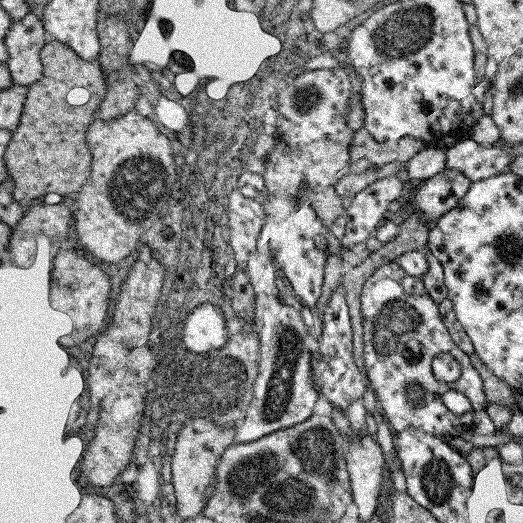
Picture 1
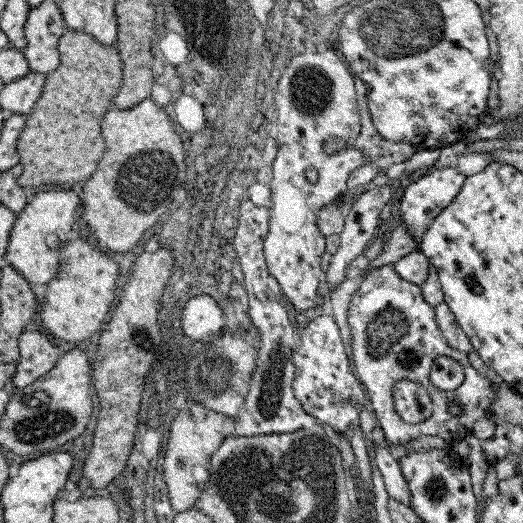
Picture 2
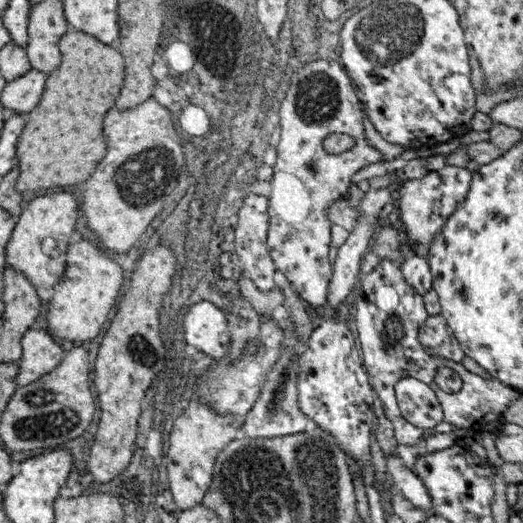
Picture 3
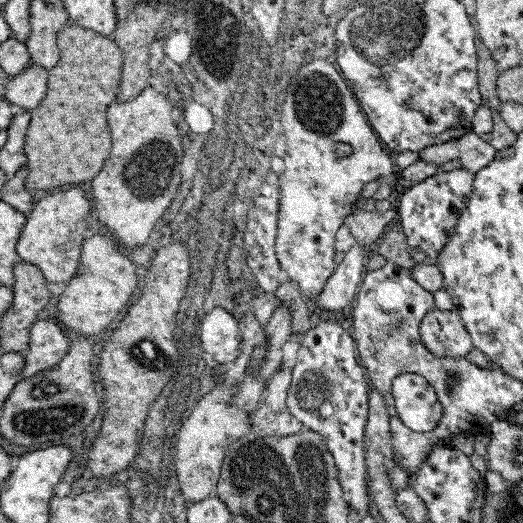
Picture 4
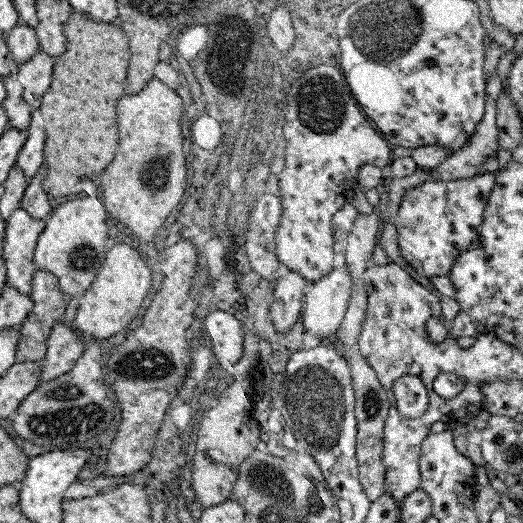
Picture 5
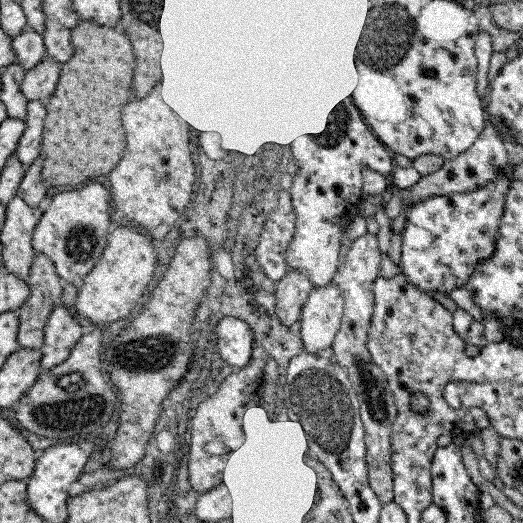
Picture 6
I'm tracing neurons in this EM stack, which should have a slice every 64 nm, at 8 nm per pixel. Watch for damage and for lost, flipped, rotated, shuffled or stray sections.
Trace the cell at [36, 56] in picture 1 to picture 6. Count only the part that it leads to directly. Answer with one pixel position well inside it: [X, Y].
[59, 18]

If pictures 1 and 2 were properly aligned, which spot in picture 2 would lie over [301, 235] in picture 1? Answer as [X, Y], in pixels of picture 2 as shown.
[295, 250]

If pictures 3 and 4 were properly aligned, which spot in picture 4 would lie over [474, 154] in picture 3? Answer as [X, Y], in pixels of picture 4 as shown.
[470, 155]

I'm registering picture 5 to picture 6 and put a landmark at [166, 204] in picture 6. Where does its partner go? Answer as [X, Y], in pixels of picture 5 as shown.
[160, 203]

